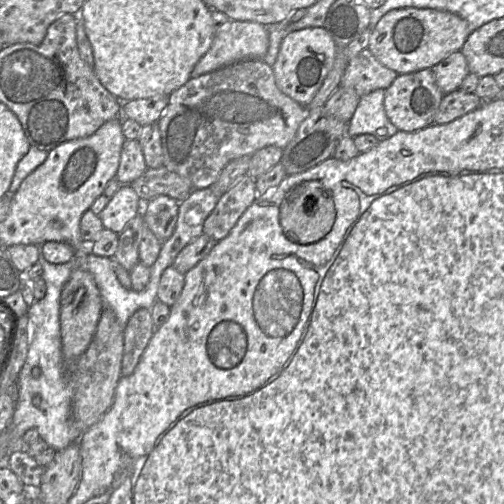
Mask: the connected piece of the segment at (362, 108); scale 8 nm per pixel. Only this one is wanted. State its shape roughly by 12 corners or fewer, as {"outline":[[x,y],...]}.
{"outline":[[385,90],[360,98],[346,135],[386,140],[398,129],[384,109]]}

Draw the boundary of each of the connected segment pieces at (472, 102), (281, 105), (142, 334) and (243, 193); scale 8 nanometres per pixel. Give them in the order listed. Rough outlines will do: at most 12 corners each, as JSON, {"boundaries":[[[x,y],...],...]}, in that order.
{"boundaries":[[[460,89],[444,95],[434,123],[446,124],[483,100]],[[263,59],[190,78],[158,125],[167,169],[210,187],[284,149],[307,109]],[[151,309],[124,328],[122,376],[134,372],[154,331]],[[242,176],[219,198],[203,234],[224,239],[257,195]]]}

